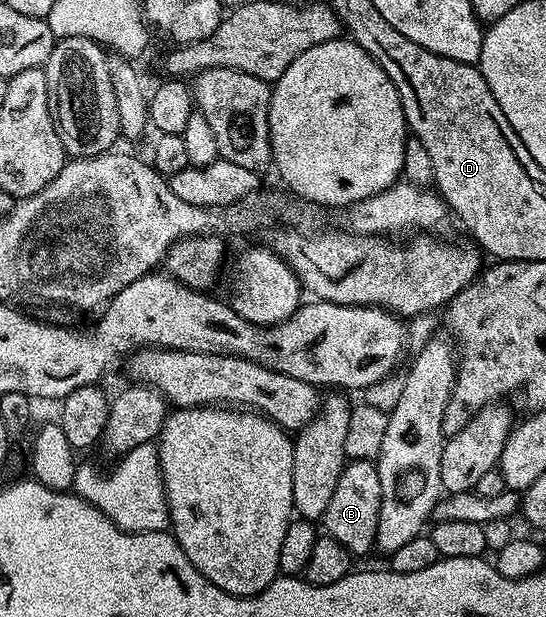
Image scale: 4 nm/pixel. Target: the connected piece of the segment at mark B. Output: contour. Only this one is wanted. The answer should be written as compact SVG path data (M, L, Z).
M350 460L343 468L320 521L325 535L336 538L340 546L350 552L351 557L366 556L375 551L374 539L380 516L380 474L372 460Z

